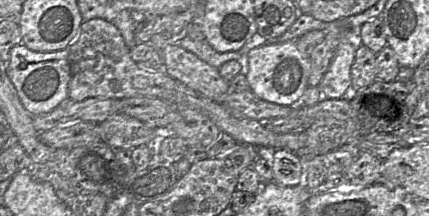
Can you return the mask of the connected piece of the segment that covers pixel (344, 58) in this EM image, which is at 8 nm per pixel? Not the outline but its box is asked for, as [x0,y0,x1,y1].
[319,41,356,99]

